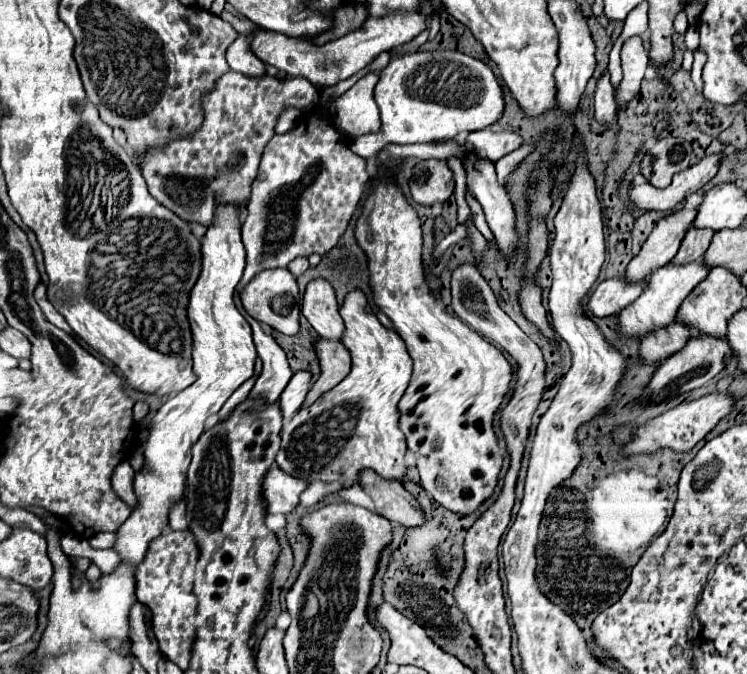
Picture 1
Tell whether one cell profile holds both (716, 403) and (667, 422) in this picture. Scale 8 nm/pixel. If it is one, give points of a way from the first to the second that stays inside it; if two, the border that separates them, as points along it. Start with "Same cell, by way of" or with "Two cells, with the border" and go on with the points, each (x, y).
Same cell, by way of (692, 410)

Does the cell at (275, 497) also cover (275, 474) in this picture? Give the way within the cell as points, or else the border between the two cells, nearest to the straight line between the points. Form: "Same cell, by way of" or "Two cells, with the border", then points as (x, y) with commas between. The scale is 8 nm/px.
Same cell, by way of (274, 486)

